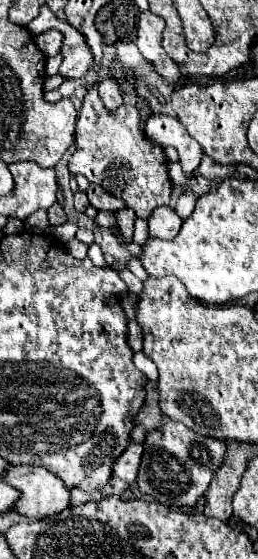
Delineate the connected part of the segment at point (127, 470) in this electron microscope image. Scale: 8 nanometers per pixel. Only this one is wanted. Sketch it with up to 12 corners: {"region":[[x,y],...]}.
{"region":[[131,443],[115,463],[115,477],[137,479],[143,445]]}

